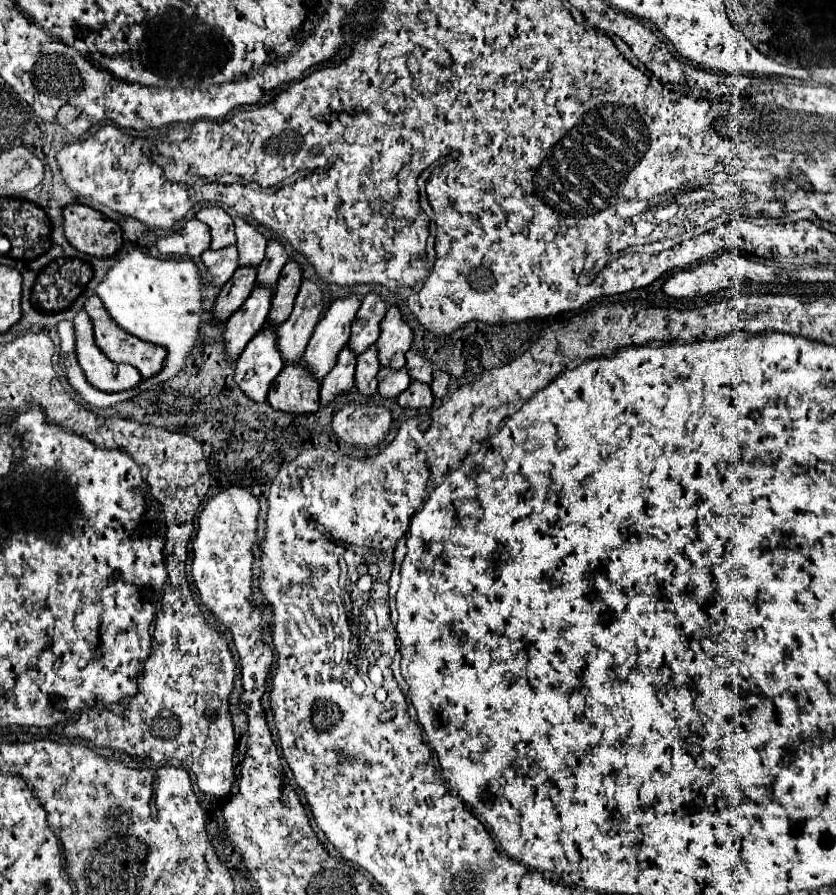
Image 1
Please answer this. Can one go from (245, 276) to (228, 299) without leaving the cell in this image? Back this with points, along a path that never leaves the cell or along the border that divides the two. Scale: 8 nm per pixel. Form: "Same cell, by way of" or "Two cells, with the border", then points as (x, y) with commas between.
Same cell, by way of (239, 292)

